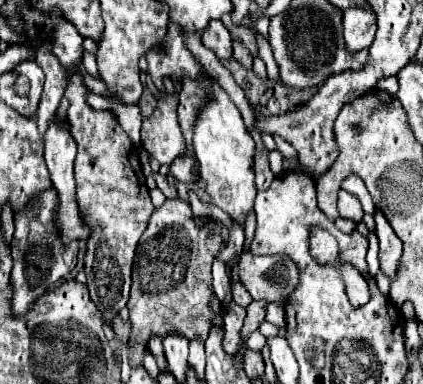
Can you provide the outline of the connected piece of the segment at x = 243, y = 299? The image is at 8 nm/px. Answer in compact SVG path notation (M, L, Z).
M240 280L232 282L232 300L234 300L238 306L242 306L242 308L246 308L253 301Z

